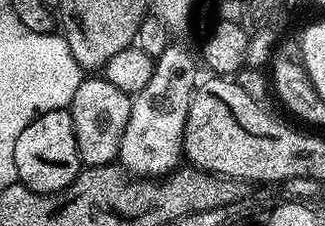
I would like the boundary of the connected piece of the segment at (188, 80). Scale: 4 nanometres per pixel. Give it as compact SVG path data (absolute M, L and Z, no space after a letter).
M170 42L166 50L155 57L155 62L150 82L132 96L130 122L126 122L126 134L122 134L120 143L119 163L133 174L167 174L181 163L184 156L184 127L190 98L198 83L198 56L186 45Z

